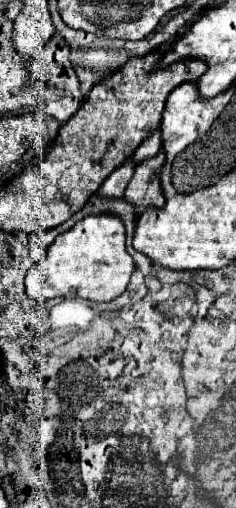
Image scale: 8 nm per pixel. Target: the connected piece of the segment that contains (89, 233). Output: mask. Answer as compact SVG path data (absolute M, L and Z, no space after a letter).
M90 214L72 230L58 234L46 256L34 262L26 274L26 292L38 302L76 292L80 298L108 302L120 296L134 272L134 260L126 252L126 228L118 214Z

